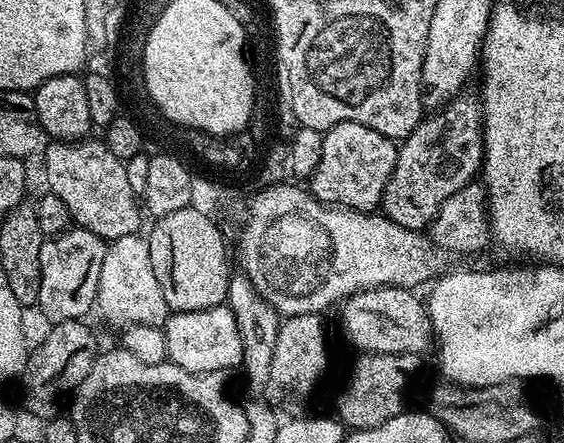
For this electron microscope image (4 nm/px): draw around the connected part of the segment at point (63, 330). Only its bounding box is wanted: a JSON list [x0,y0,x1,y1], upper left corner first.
[20,319,100,421]

